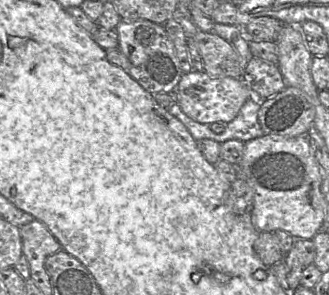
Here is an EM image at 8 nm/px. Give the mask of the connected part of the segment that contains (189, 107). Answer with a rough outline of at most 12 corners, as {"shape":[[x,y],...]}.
{"shape":[[184,73],[177,104],[193,120],[229,123],[254,96],[243,79]]}

